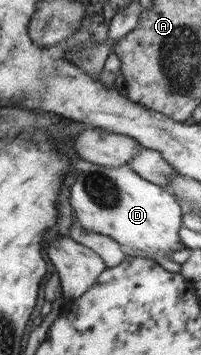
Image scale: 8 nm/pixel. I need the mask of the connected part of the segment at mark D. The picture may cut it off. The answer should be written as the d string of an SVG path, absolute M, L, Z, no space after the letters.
M129 164L120 168L108 168L99 165L88 165L90 169L80 171L80 177L70 187L70 203L76 212L80 225L85 231L101 233L118 242L126 257L168 257L170 252L180 250L178 231L182 227L182 211L178 201L150 181L144 180L130 168Z

